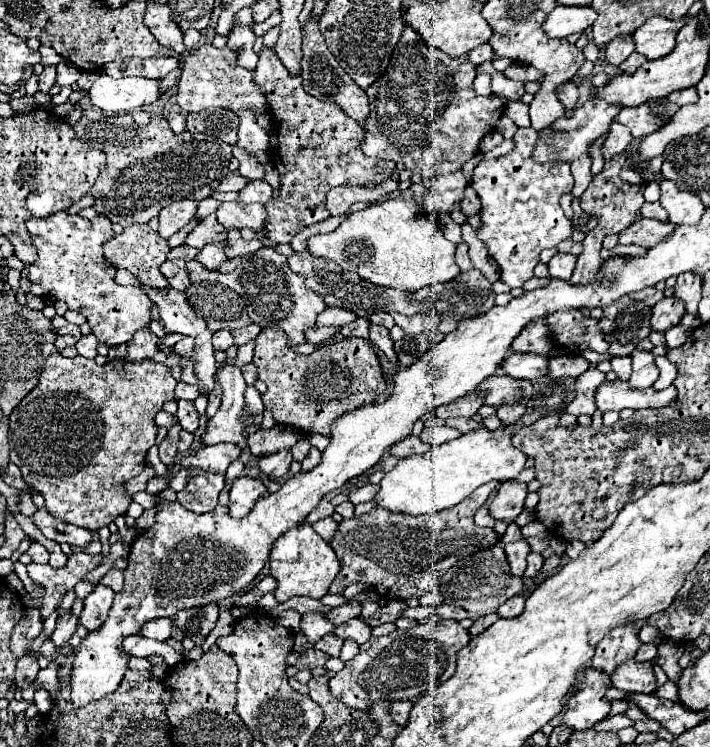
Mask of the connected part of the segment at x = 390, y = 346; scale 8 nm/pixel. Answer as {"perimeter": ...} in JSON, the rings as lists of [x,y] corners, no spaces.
{"perimeter":[[[372,325],[372,327],[370,327],[370,337],[368,337],[368,341],[370,341],[372,345],[376,345],[394,365],[398,365],[396,353],[394,353],[394,341],[390,339],[388,329],[384,329],[384,327],[380,327],[380,325]]]}

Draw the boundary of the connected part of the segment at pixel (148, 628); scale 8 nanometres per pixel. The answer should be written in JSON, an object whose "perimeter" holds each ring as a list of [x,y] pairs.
{"perimeter":[[[154,619],[154,623],[146,623],[142,627],[140,635],[156,639],[156,641],[166,641],[172,635],[172,629],[174,629],[172,623],[174,623],[172,619]]]}

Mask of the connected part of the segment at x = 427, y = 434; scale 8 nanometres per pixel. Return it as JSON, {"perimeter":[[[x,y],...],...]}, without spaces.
{"perimeter":[[[426,423],[424,431],[422,431],[422,439],[430,445],[430,447],[436,447],[440,443],[446,443],[450,439],[456,439],[460,433],[456,429],[448,429],[446,425],[442,423]]]}

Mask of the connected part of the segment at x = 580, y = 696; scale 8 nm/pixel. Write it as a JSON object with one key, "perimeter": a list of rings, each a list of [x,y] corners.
{"perimeter":[[[588,667],[584,671],[582,687],[566,705],[562,723],[576,731],[582,731],[602,721],[610,713],[610,701],[604,695],[608,685],[610,685],[610,675],[596,673],[596,669]]]}

